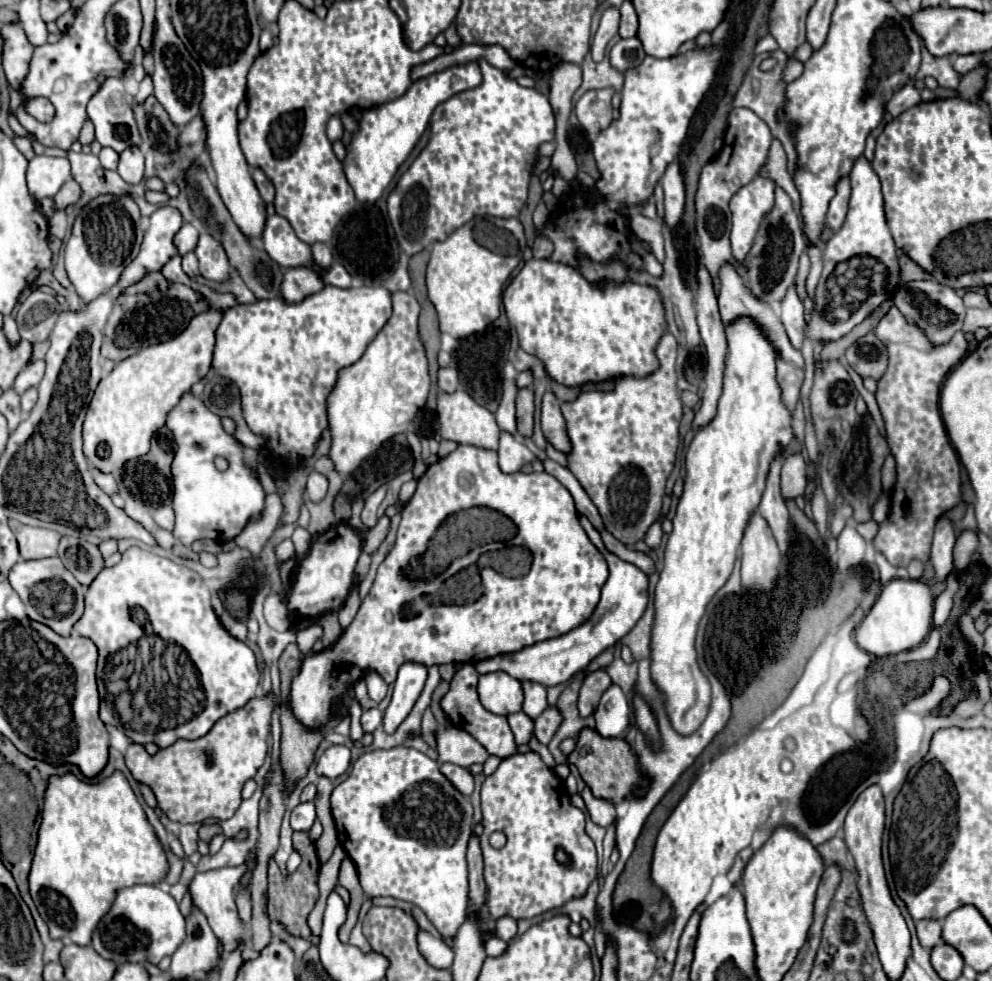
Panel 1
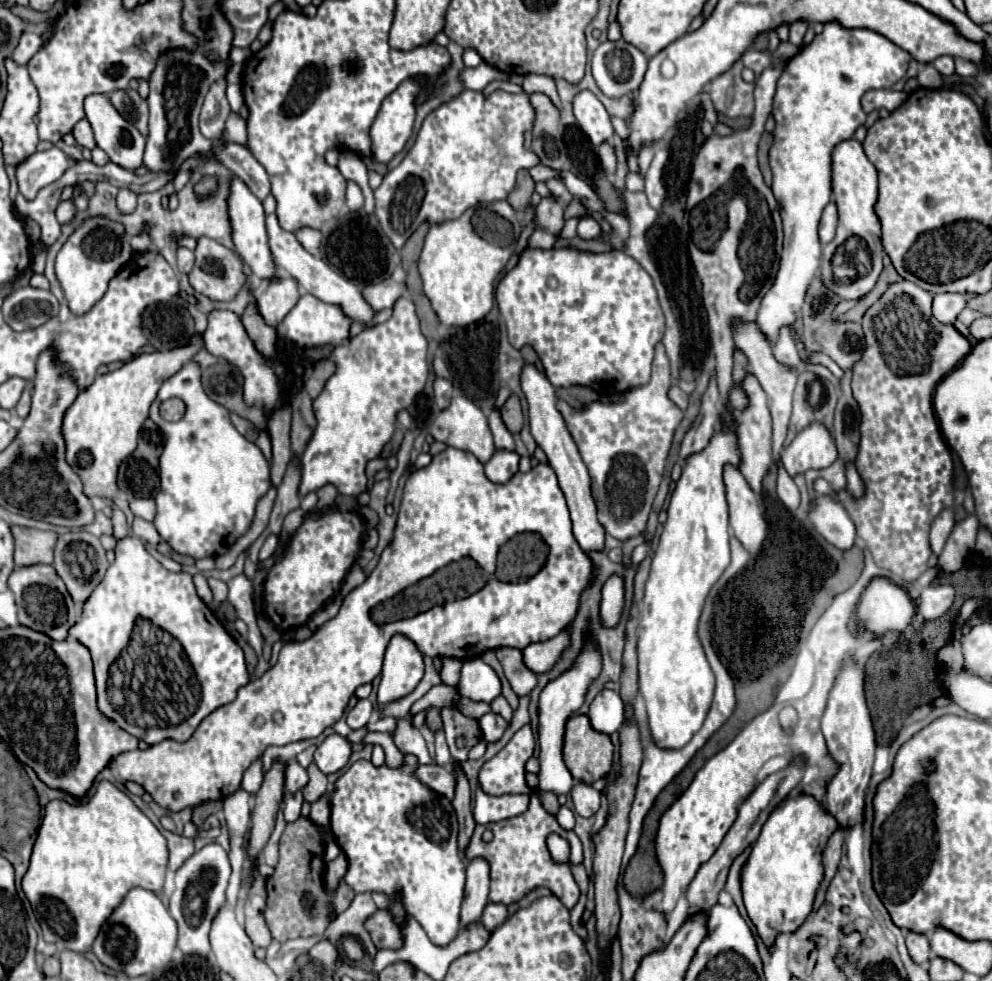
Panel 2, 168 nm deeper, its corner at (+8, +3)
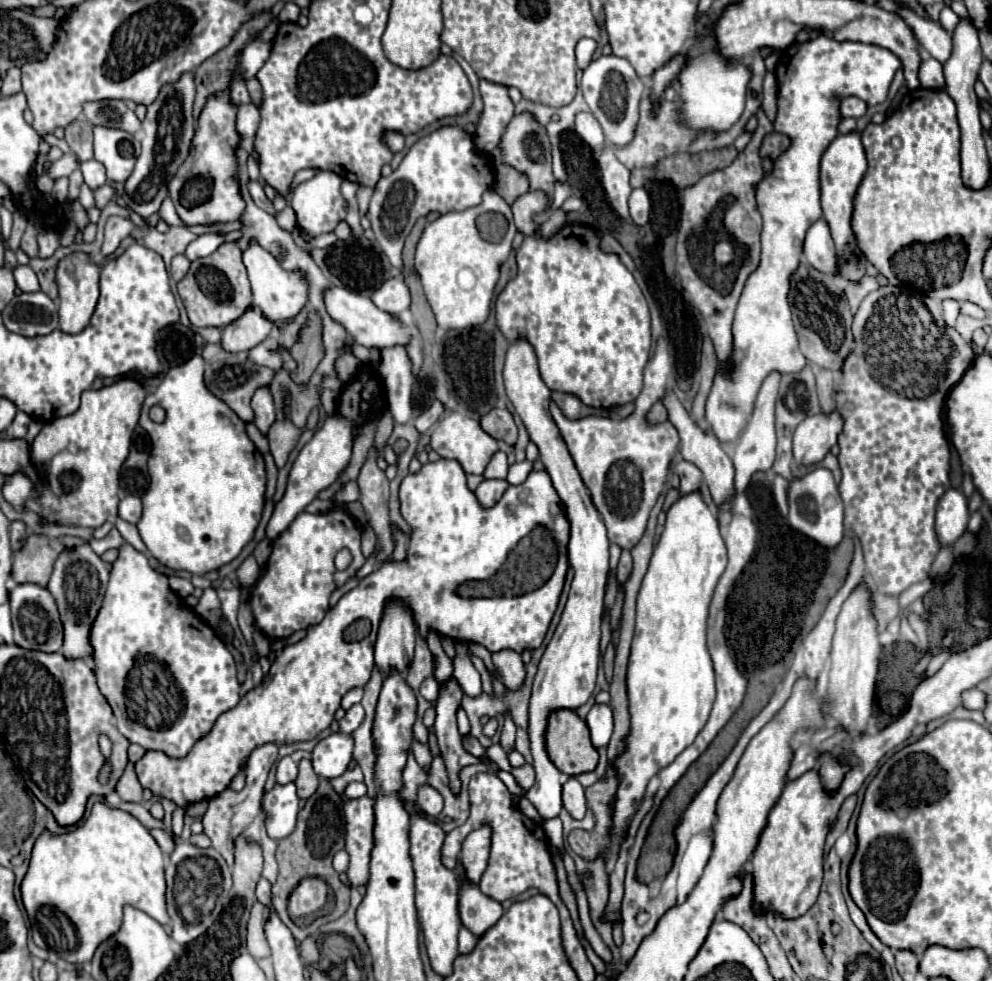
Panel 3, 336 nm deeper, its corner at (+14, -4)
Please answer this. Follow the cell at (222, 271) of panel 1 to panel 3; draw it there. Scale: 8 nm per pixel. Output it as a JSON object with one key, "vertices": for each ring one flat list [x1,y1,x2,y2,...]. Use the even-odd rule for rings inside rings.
{"vertices":[[224,242,210,256,194,260,188,274,178,282,178,294,192,326,224,328,238,320,252,306,252,292,246,266,242,262,242,250,236,246,236,242]]}

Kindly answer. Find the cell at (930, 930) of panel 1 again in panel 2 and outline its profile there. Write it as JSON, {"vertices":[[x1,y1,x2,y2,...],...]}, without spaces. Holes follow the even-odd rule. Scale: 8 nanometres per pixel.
{"vertices":[[904,929,902,933,906,935,906,945,908,945,910,957,912,957,916,963,924,963,924,961,928,961,930,955,932,955,928,937,926,937,924,933,914,933,914,931,908,931,908,929]]}

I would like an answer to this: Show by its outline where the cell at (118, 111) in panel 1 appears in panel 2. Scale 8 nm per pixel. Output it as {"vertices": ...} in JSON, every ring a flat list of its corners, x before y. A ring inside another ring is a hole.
{"vertices":[[100,93,88,95,86,103,84,103,84,111,86,111,86,119,92,125,96,145,108,153,110,161,114,161,116,165,120,165,120,167,124,167,128,171,134,171,136,167,142,165,142,155,144,155,146,139,136,131,136,127,128,125,128,121,112,107,108,95,100,95]]}

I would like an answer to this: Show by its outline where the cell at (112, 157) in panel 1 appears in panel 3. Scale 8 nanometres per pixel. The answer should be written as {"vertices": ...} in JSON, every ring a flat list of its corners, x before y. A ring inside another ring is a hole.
{"vertices":[[96,160,82,162,80,170,82,170,84,182,88,184,90,190,96,190,96,188,100,188,100,186,106,184,106,170,104,170,104,166,100,162,96,162]]}

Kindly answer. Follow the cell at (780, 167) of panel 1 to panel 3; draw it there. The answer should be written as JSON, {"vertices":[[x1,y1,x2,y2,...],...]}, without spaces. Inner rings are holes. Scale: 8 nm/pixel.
{"vertices":[[768,72,766,78,764,78,764,102,762,102,762,110,764,110,764,113,771,122,775,120,777,114,777,96,776,76,772,72]]}

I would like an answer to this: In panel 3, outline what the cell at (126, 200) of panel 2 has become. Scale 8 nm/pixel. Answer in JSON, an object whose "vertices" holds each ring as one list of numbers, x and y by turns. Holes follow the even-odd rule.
{"vertices":[[118,216,108,218,106,236,104,236,104,244,102,244,102,254,110,256,120,246,120,242,126,236,130,236,132,228,134,228,134,224,130,220,124,220,124,218,118,218]]}

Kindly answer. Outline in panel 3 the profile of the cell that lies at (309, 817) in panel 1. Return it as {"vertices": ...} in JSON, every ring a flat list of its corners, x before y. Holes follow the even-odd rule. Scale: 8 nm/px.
{"vertices":[[274,784,272,790,266,790,262,796,262,810,266,812,266,832,272,840,282,840,292,834,296,826,296,816,298,816,298,796,296,796,296,786,290,784]]}

